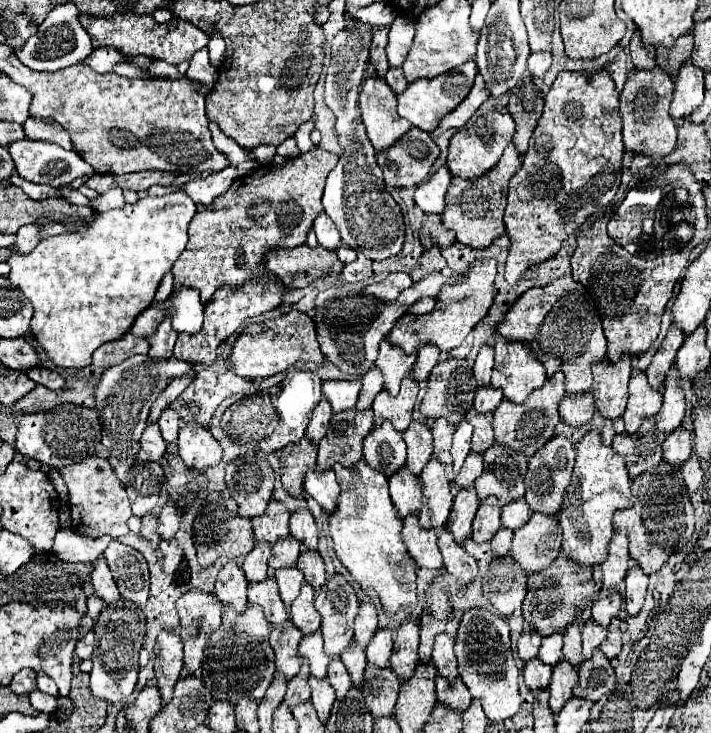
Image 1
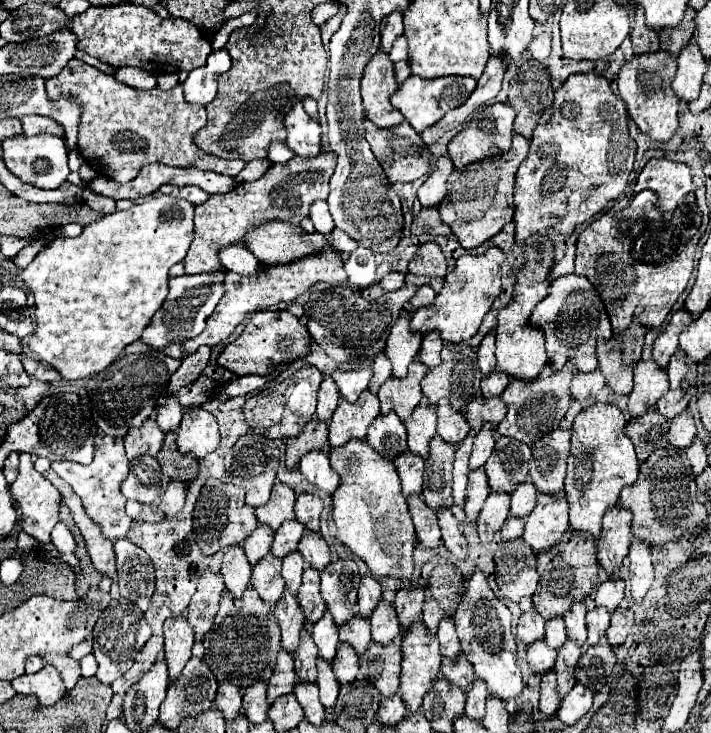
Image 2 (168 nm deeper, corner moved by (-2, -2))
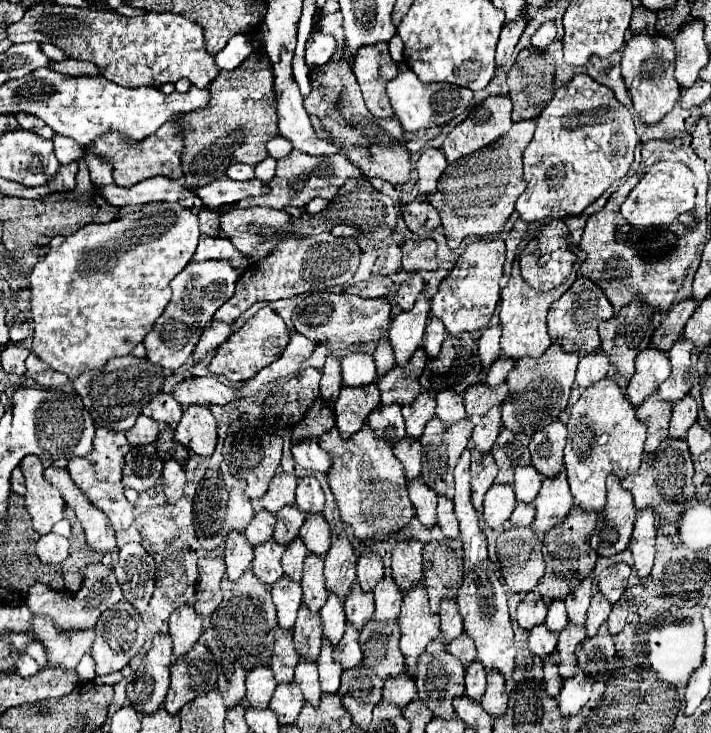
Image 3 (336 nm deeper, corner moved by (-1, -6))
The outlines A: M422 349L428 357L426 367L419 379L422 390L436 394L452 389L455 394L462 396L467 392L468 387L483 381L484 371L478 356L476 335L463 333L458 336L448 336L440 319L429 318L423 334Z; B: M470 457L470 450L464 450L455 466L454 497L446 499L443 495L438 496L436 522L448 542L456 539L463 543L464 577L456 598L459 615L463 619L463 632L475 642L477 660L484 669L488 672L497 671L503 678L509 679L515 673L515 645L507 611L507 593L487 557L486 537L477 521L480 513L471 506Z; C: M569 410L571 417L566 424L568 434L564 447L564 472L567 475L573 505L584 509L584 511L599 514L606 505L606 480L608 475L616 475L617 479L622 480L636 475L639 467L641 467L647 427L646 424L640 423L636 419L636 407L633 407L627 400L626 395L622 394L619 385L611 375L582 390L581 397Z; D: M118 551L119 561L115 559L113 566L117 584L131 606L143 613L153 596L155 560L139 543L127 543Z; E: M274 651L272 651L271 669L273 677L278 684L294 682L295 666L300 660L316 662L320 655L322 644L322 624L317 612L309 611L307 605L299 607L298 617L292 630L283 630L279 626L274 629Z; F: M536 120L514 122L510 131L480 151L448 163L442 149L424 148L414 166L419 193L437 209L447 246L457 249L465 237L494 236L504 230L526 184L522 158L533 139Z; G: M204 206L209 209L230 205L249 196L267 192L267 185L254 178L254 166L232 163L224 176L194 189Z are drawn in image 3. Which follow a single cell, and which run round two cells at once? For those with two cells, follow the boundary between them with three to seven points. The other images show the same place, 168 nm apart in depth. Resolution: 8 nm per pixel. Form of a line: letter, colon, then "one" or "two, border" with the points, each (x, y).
A: two, border (448, 336), (442, 342), (440, 351), (433, 357), (428, 358)
B: two, border (452, 499), (453, 513), (458, 524), (460, 539)
C: one
D: one
E: two, border (292, 630), (292, 643), (299, 660)
F: two, border (448, 163), (438, 178), (436, 189), (424, 197)
G: two, border (224, 176), (226, 175), (237, 180), (254, 178)

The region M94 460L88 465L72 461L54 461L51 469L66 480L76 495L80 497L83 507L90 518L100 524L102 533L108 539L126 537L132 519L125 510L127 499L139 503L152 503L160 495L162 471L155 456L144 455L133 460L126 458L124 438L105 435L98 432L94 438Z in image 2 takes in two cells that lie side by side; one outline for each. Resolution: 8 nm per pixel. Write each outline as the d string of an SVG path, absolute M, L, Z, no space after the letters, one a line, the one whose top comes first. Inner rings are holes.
M98 432L94 438L94 460L88 465L72 461L54 461L51 469L66 480L76 495L80 497L83 507L90 518L100 524L102 533L108 539L126 537L132 519L125 510L127 497L122 493L120 484L129 473L129 460L126 458L124 438L105 435Z
M144 455L129 460L129 473L120 487L127 499L152 503L160 495L160 479L162 471L155 456Z

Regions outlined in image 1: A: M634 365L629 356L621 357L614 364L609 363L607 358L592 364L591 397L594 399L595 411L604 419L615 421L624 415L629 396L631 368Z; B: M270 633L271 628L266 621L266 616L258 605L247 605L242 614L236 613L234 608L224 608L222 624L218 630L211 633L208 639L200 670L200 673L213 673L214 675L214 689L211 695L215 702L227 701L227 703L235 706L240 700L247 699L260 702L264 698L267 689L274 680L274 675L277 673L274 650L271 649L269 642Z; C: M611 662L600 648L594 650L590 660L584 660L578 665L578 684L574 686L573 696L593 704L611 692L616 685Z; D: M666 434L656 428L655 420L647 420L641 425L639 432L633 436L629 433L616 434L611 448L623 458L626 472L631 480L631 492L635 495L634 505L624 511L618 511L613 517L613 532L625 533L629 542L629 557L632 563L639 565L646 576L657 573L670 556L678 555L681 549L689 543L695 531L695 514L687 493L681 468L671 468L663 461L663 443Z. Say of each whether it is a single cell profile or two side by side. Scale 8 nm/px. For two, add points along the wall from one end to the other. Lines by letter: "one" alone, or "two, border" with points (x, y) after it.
A: one
B: one
C: one
D: two, border (662, 459), (652, 471), (644, 472), (631, 482)

